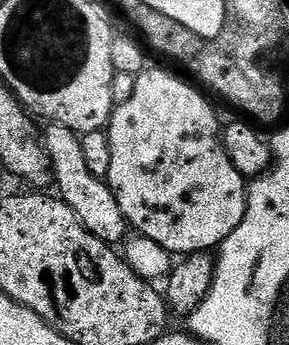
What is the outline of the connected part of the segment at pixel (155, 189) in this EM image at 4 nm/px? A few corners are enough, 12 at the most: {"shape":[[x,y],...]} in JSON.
{"shape":[[144,70],[106,128],[123,218],[175,257],[241,225],[248,180],[198,86]]}

